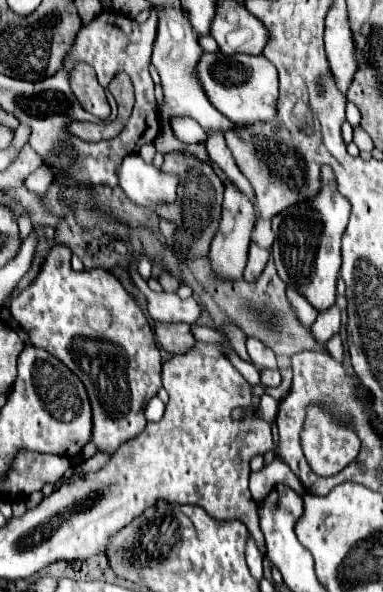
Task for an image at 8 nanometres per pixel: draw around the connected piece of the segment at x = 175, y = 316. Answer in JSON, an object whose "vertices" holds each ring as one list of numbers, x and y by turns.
{"vertices":[[132,266,128,267,134,284,138,286,138,290,144,294,144,308,148,312,150,318,162,320,162,322,186,322,186,324,194,324,200,316,200,306,194,298,186,298,180,300,176,294,168,294,168,292,154,292,148,288,148,284,140,278,140,274]]}

